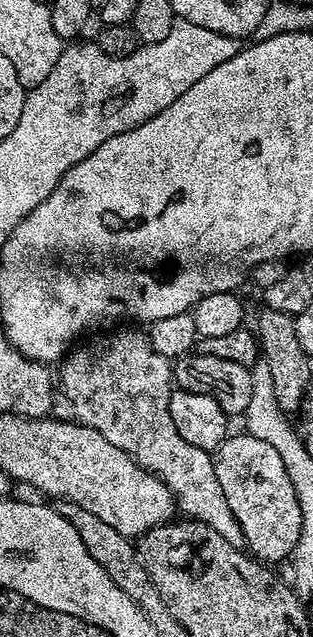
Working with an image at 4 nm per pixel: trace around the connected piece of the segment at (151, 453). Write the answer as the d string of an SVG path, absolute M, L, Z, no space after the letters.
M114 328L111 334L102 334L99 338L94 338L91 342L75 345L61 359L62 378L60 374L60 390L68 400L72 402L75 409L74 418L88 428L96 428L96 432L100 432L100 436L104 436L106 440L116 444L118 448L125 451L126 454L132 455L143 468L150 470L157 478L163 478L166 486L175 494L177 505L180 507L183 515L189 516L191 519L203 522L208 528L212 528L216 532L220 532L220 536L224 536L224 540L228 540L228 544L241 547L244 539L242 537L242 529L240 524L234 519L232 508L228 506L228 500L224 494L224 488L220 488L220 480L216 480L216 468L211 451L196 448L196 444L188 444L188 440L184 440L184 436L180 436L180 432L176 432L176 424L172 424L172 412L168 412L168 404L170 403L170 392L172 389L172 362L171 359L160 356L160 352L156 352L152 348L147 331L142 328L134 328L138 330L118 330L122 328Z

